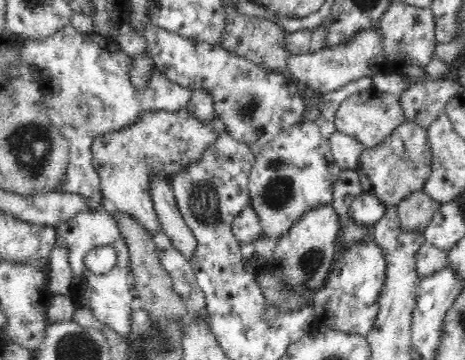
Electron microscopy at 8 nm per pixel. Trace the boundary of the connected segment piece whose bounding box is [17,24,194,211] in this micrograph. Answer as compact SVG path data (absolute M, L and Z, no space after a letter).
M72 25L59 28L51 35L43 39L23 39L18 46L18 61L22 65L32 65L39 71L38 84L41 87L44 103L48 110L51 124L59 129L63 138L70 143L70 154L68 160L68 168L66 170L66 178L62 184L62 190L57 192L68 192L69 194L78 194L89 201L85 210L98 211L97 206L102 204L102 190L100 187L99 172L92 158L92 145L98 138L104 134L113 131L121 131L128 124L135 124L145 112L150 111L167 111L179 112L186 108L192 98L190 88L186 89L166 78L164 72L154 69L150 81L147 86L138 91L132 81L130 81L129 68L132 68L132 58L129 58L116 43L114 38L105 37L96 32L92 32L86 36Z

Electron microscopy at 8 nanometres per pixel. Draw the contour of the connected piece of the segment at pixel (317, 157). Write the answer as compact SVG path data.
M303 121L262 147L255 155L249 176L250 204L261 222L264 235L279 239L306 212L320 205L332 205L334 186L342 169L335 161L329 139L322 137L320 128L311 121Z

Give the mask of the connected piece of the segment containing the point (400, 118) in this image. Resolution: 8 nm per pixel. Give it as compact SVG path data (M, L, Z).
M374 88L348 96L336 111L335 128L337 132L359 140L367 148L376 147L405 122L400 98L400 95L383 94Z

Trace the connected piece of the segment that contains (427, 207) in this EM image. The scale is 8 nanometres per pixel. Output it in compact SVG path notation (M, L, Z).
M423 189L406 196L397 204L398 223L406 231L418 231L424 236L429 220L441 204L433 200Z

